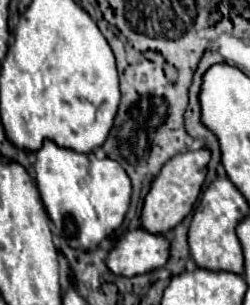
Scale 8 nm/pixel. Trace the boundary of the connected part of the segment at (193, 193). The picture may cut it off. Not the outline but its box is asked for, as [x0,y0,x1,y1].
[142,148,210,234]

